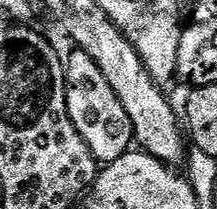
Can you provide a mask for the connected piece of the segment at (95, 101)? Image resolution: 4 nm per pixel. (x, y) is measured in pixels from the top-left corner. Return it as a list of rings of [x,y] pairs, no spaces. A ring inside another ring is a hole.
[[[80,50],[71,53],[71,56],[67,55],[64,60],[68,118],[72,120],[72,126],[76,128],[80,138],[84,138],[88,150],[92,150],[99,165],[105,166],[131,151],[135,143],[132,122],[124,111],[124,106],[120,106],[120,98],[112,94],[112,86],[108,86],[100,66],[96,66],[96,62],[92,62],[92,58],[88,58],[88,54]]]

